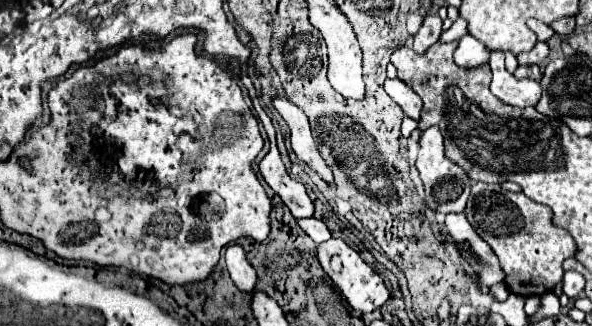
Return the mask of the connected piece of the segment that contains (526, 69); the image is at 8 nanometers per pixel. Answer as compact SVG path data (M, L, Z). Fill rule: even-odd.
M532 64L532 66L518 66L516 72L514 72L514 76L516 78L536 78L536 80L542 78L540 68L536 64Z

